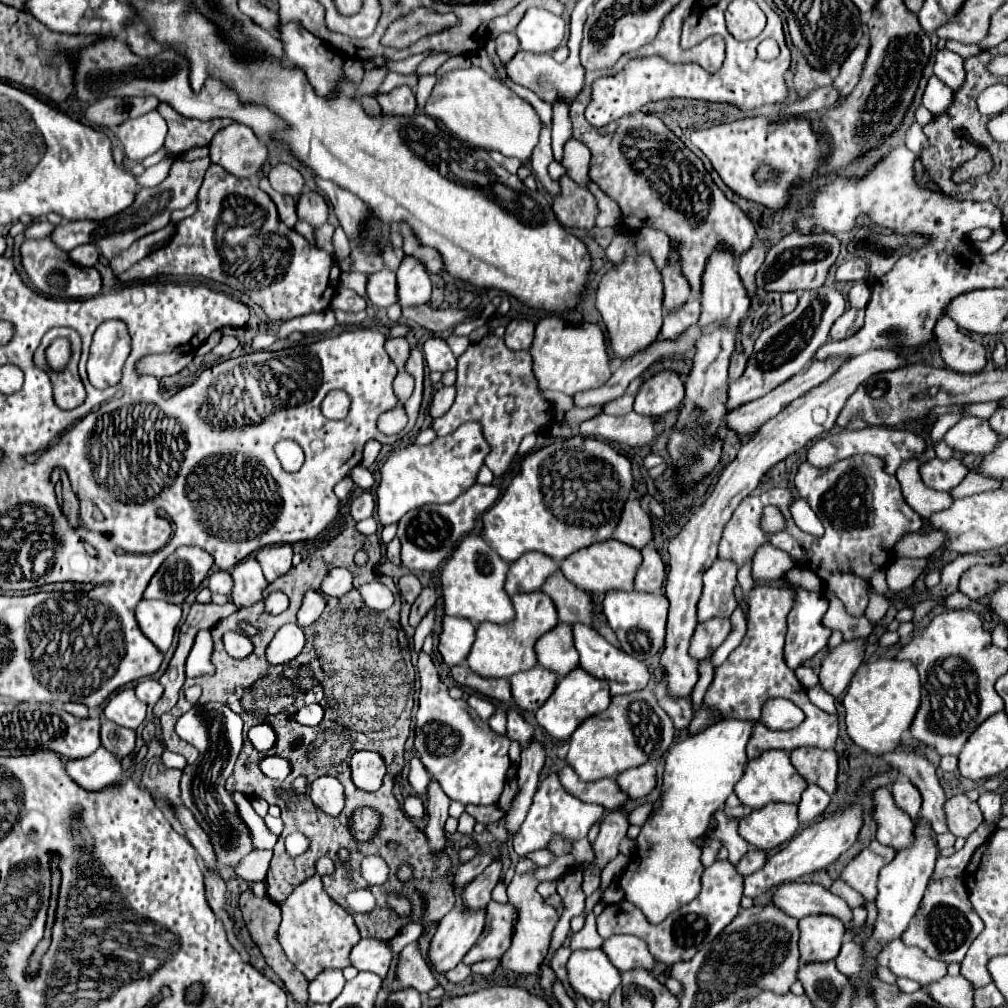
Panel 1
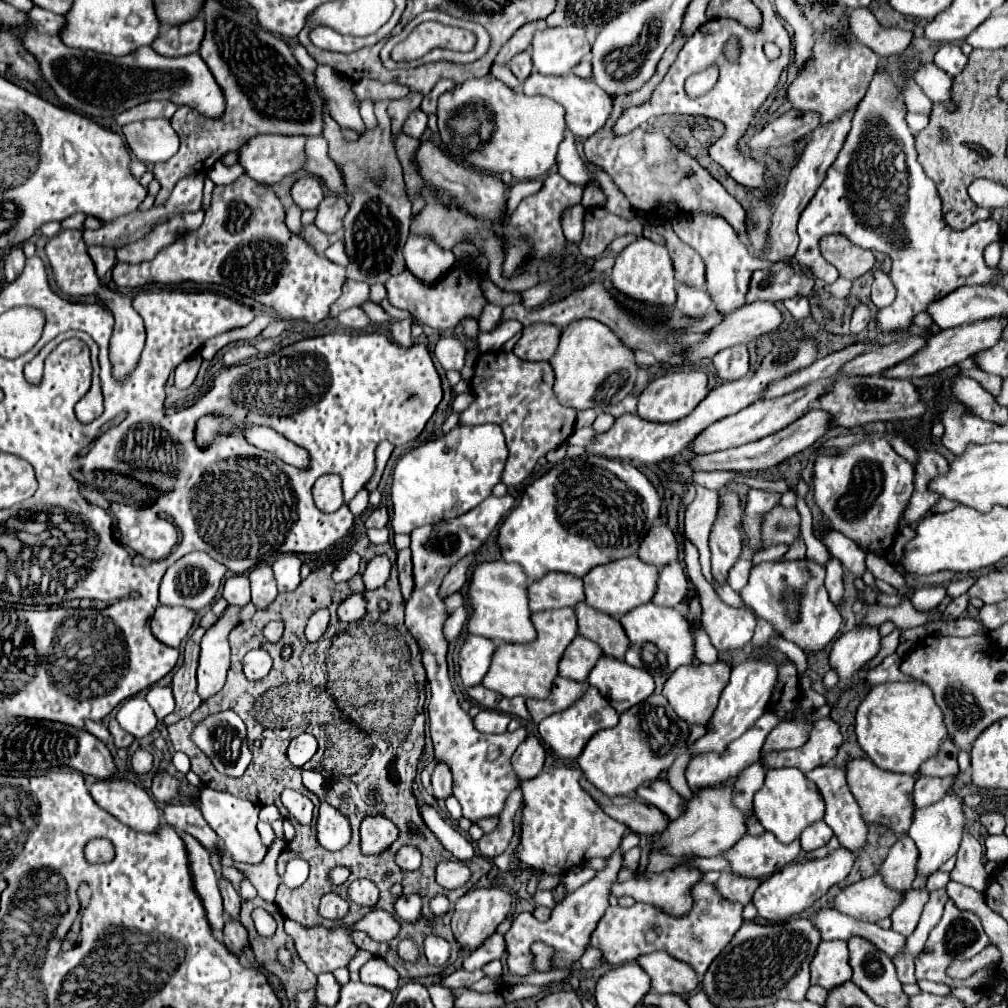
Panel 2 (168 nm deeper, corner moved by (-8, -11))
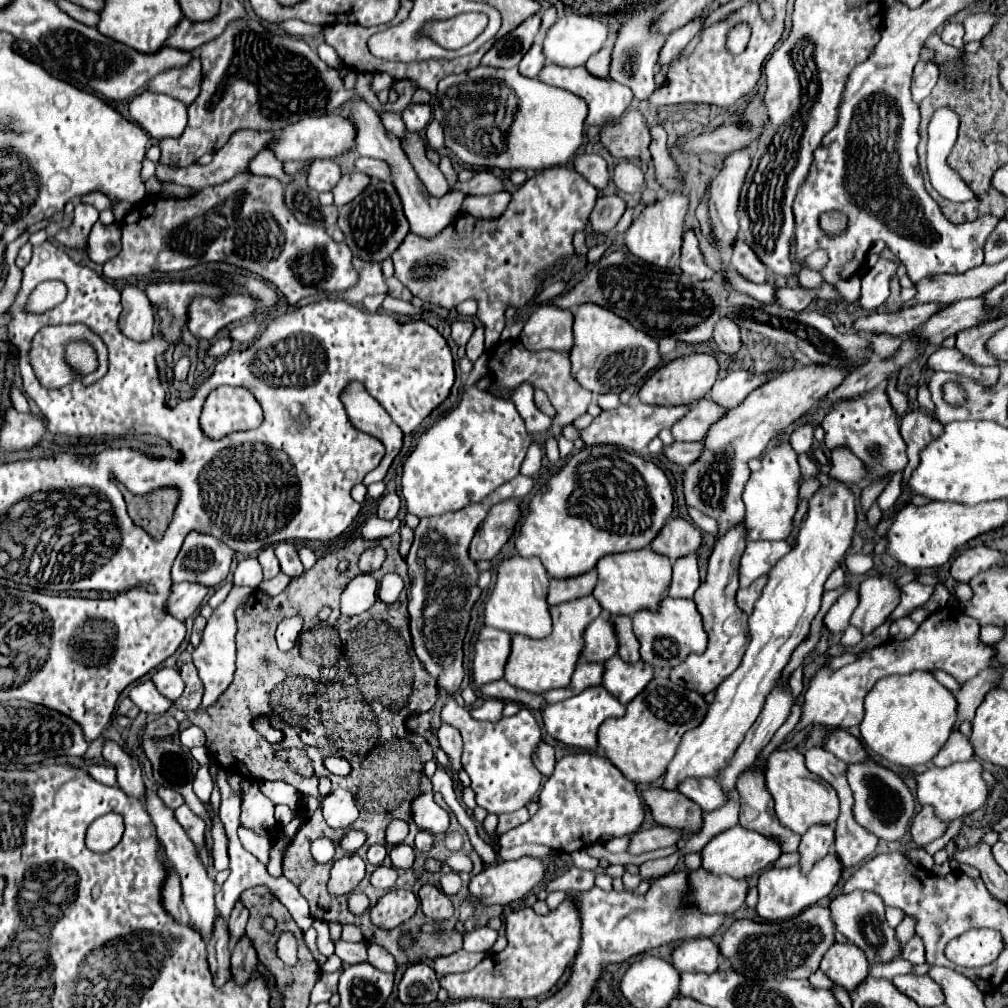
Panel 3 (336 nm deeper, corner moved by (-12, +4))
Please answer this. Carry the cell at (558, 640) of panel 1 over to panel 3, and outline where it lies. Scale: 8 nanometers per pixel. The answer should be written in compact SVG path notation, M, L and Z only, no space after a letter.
M606 617L594 619L584 631L582 657L586 661L604 663L606 659L614 657L616 651L618 651L618 641L616 641L612 623Z

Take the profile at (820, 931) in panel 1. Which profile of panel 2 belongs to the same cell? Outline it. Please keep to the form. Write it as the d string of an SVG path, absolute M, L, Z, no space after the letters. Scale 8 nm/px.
M844 940L820 942L818 952L810 964L812 984L832 990L842 986L852 978L852 968L848 964L848 946Z

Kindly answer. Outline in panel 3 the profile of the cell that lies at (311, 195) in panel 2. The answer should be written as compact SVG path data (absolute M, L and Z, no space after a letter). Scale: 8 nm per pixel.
M316 159L316 161L310 163L306 177L308 177L308 187L322 193L322 191L332 191L334 185L340 181L342 173L340 173L340 167L334 161Z

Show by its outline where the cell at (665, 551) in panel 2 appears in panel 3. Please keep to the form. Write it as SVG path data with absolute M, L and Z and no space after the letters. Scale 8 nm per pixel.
M668 519L656 539L650 543L650 549L666 555L670 561L684 557L688 553L696 553L700 545L700 529L694 527L686 519Z

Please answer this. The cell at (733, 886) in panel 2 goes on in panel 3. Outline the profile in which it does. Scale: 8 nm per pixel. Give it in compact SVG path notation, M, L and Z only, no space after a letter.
M700 867L690 873L692 903L706 913L728 913L732 915L746 899L748 881L732 879L726 875L714 875Z

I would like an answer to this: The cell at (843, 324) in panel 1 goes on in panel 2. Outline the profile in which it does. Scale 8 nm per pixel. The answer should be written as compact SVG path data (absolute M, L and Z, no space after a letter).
M858 304L856 308L854 308L854 314L852 314L852 322L850 322L850 332L856 336L856 334L860 334L870 322L872 322L872 318L874 318L874 314L872 314L872 310L866 306L866 304Z

